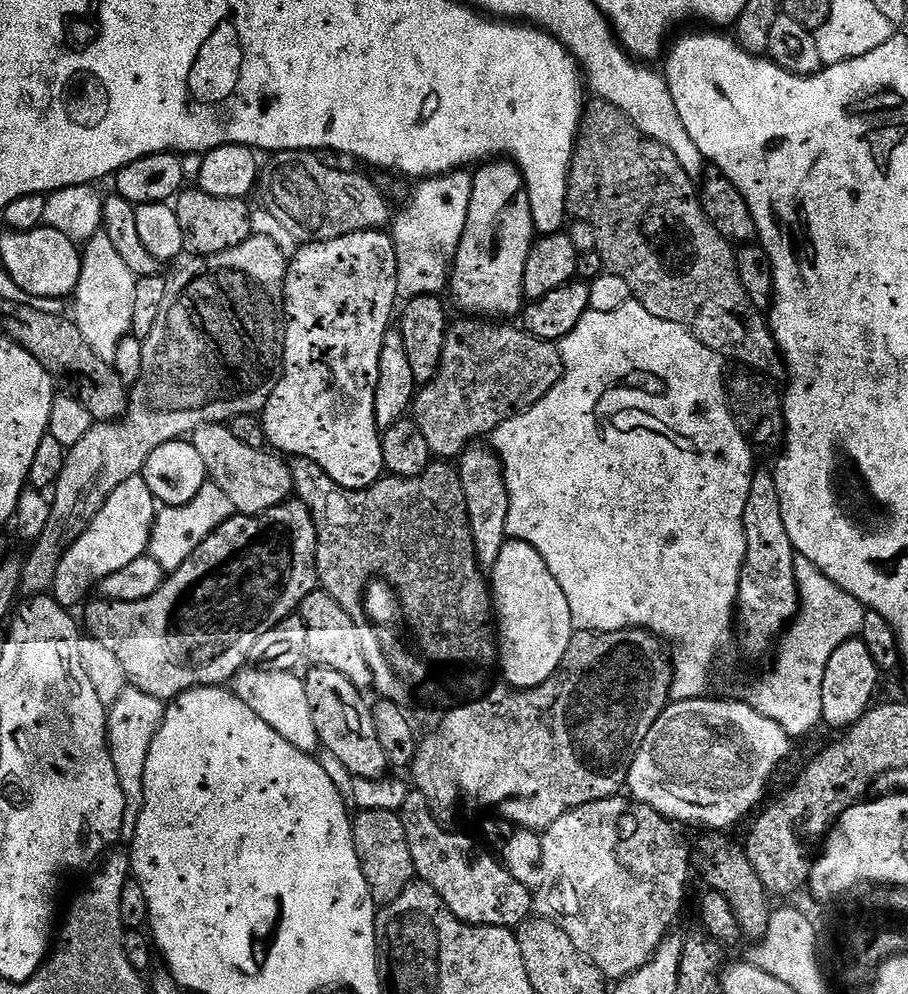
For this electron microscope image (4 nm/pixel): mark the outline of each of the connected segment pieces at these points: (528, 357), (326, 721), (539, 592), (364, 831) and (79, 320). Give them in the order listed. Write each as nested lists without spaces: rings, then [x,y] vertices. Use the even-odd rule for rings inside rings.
[[[484,318],[460,319],[464,320],[457,324],[456,321],[449,323],[448,333],[444,335],[440,368],[435,378],[417,391],[410,409],[420,437],[436,458],[459,457],[469,442],[479,441],[476,440],[479,436],[491,437],[498,426],[534,407],[562,375],[560,349],[553,341],[534,338],[521,327],[511,328],[508,322],[489,322]]]
[[[312,666],[303,677],[310,713],[317,731],[319,747],[329,752],[357,780],[379,780],[390,765],[378,742],[372,708],[360,697],[357,681],[333,668]]]
[[[508,538],[490,569],[490,591],[492,606],[498,617],[498,668],[504,671],[503,683],[516,690],[539,688],[546,678],[558,670],[574,635],[570,606],[566,606],[566,594],[562,594],[562,586],[554,582],[554,574],[550,574],[546,562],[542,562],[542,554],[538,554],[534,546]]]
[[[370,809],[357,811],[351,817],[352,842],[357,860],[362,866],[364,881],[368,884],[368,893],[377,906],[394,902],[402,890],[413,883],[412,859],[408,840],[404,834],[404,824],[395,811]],[[357,814],[357,816],[356,816]]]
[[[111,250],[87,252],[82,256],[80,273],[77,276],[76,291],[71,297],[71,319],[78,326],[86,346],[94,350],[96,357],[105,362],[115,361],[120,344],[132,330],[134,290],[138,277],[120,262],[120,256]]]

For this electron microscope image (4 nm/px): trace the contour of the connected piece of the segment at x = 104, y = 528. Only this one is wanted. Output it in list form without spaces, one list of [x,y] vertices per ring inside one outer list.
[[[141,475],[122,482],[122,486],[118,486],[118,490],[106,498],[104,505],[88,523],[88,528],[71,546],[65,548],[64,557],[58,562],[52,579],[51,599],[57,600],[66,609],[75,609],[75,604],[79,605],[89,595],[87,592],[91,588],[93,591],[101,580],[145,555],[157,511],[158,501],[150,494]]]

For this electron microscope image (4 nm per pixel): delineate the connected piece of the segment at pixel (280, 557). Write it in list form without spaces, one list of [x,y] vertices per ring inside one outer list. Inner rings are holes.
[[[288,506],[272,508],[259,516],[232,514],[229,520],[219,521],[186,562],[171,573],[150,598],[138,602],[89,599],[83,605],[83,631],[85,628],[91,639],[100,642],[114,658],[118,658],[127,683],[151,700],[171,702],[191,688],[227,685],[249,663],[248,655],[262,625],[271,626],[289,619],[291,612],[288,611],[291,608],[293,611],[305,591],[303,574],[292,567],[295,564],[311,565],[313,552],[313,541],[309,537],[307,540],[304,536],[296,536],[292,529],[292,512]]]

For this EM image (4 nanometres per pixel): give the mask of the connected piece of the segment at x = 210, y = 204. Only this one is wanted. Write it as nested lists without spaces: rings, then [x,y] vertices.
[[[198,186],[185,187],[175,197],[174,209],[178,226],[182,228],[184,252],[192,258],[222,254],[242,241],[247,240],[252,232],[249,220],[250,208],[240,198],[222,198],[206,194]]]

